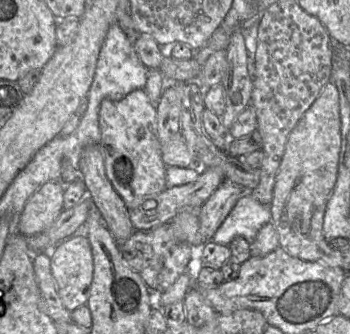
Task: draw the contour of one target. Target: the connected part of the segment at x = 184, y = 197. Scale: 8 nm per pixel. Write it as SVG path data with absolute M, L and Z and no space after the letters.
M202 168L196 181L167 188L129 210L131 223L137 231L149 231L168 223L185 209L201 207L224 181L220 170Z

